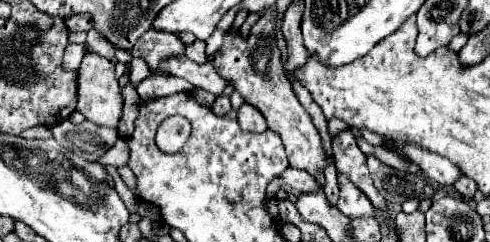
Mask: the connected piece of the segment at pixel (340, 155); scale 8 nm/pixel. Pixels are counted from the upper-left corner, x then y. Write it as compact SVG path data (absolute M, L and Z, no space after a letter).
M347 129L341 131L339 135L333 137L333 153L335 153L335 165L337 171L345 173L367 197L369 201L383 211L383 217L389 219L389 211L387 211L387 203L381 197L381 193L375 189L371 177L369 177L369 169L365 165L367 157L361 153L361 149L357 147L355 135Z

